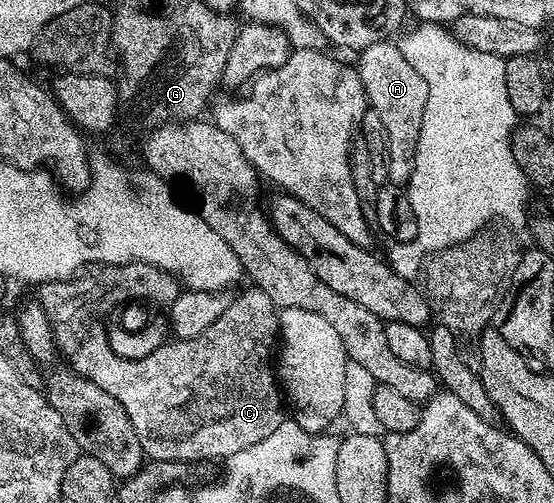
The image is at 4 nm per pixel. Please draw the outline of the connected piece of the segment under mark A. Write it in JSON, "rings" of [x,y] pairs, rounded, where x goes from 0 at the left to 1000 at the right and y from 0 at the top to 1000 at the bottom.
{"rings":[[[706,78],[675,83],[650,105],[646,141],[657,185],[664,191],[670,221],[690,235],[697,250],[697,290],[700,292],[700,354],[706,364],[735,368],[747,338],[747,306],[755,290],[755,266],[762,258],[762,227],[769,227],[773,173],[762,147],[733,123],[720,85]]]}

